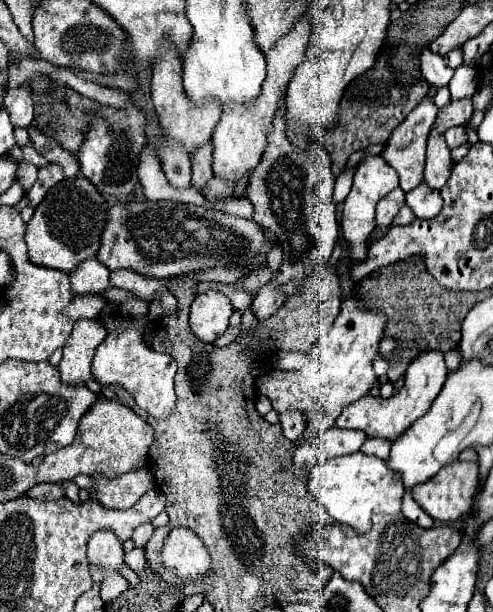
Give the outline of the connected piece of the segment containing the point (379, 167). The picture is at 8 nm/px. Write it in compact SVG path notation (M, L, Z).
M365 156L365 160L361 160L357 164L357 170L355 170L355 176L353 176L353 188L351 188L349 196L345 198L345 202L341 206L341 232L343 232L343 238L353 248L351 260L363 260L365 258L367 238L371 236L371 232L375 228L375 220L373 220L375 218L375 206L397 184L399 184L397 172L381 156Z

